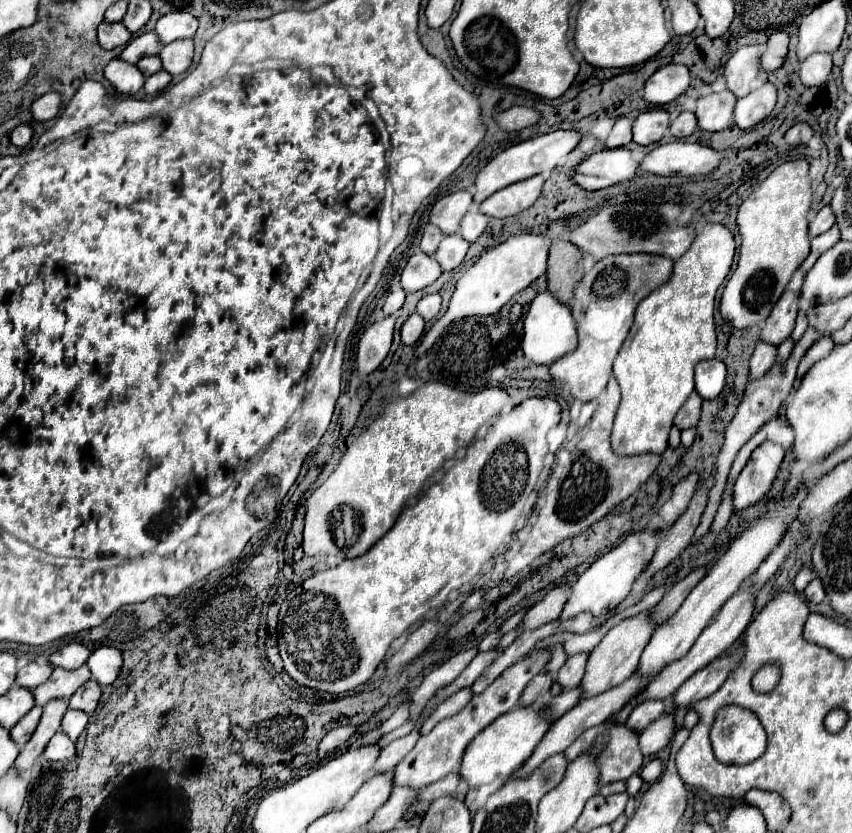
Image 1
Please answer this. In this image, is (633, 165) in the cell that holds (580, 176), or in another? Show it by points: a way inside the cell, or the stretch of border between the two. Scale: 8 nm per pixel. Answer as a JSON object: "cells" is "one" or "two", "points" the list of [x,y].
{"cells":"one","points":[[593,183]]}

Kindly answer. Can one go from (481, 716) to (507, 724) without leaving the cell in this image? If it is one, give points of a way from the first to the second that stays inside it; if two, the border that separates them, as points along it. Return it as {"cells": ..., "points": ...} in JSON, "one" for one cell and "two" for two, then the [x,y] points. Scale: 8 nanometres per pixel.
{"cells":"two","points":[[458,773],[463,754],[468,745],[473,741],[473,738],[487,728],[489,724],[492,724],[499,716],[510,712],[520,705]]}

